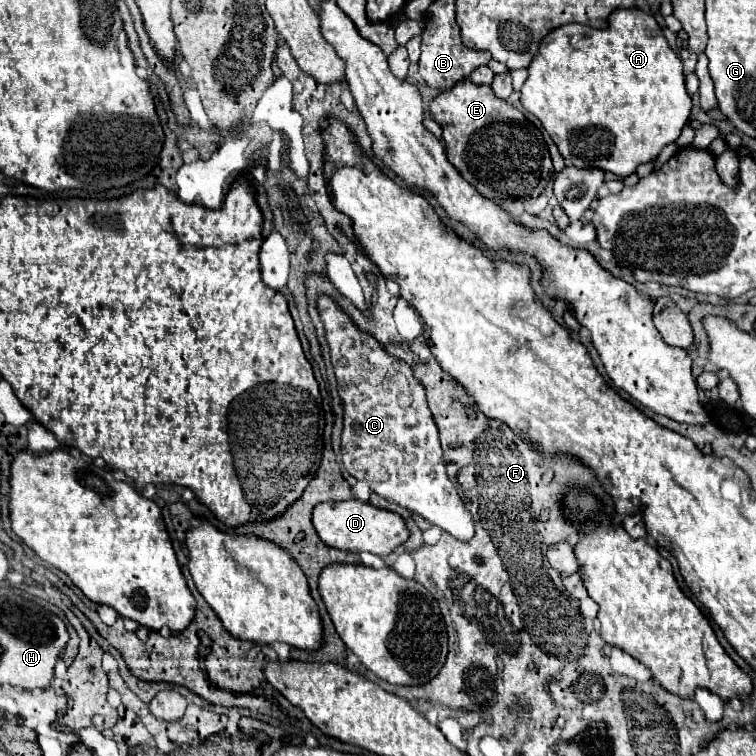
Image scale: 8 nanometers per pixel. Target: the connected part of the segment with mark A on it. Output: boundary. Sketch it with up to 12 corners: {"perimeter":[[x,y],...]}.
{"perimeter":[[640,8],[542,38],[520,92],[568,166],[618,176],[692,108]]}

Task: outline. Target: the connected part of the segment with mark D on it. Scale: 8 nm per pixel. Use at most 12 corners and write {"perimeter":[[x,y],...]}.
{"perimeter":[[360,500],[320,502],[326,546],[390,554],[408,538],[396,512]]}

